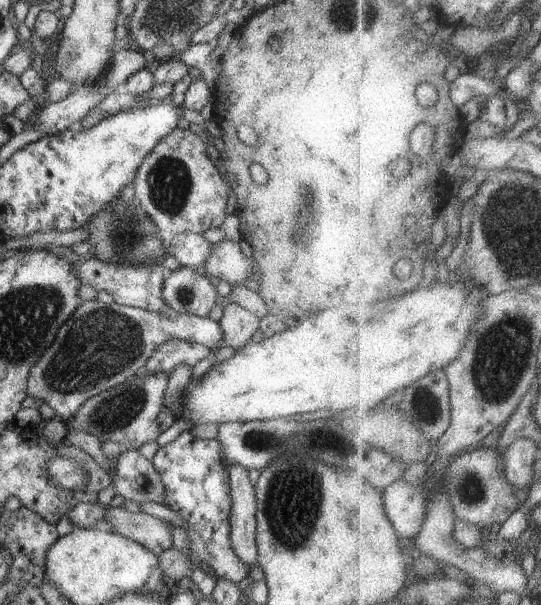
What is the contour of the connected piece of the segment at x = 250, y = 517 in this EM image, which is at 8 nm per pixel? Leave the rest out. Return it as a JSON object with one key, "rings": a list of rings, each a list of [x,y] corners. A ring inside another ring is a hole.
{"rings":[[[230,465],[227,467],[229,474],[229,493],[231,496],[232,506],[229,518],[230,540],[234,552],[246,564],[251,566],[251,570],[257,566],[257,546],[256,546],[256,517],[257,500],[255,497],[255,486],[248,479],[248,470],[240,465]]]}

